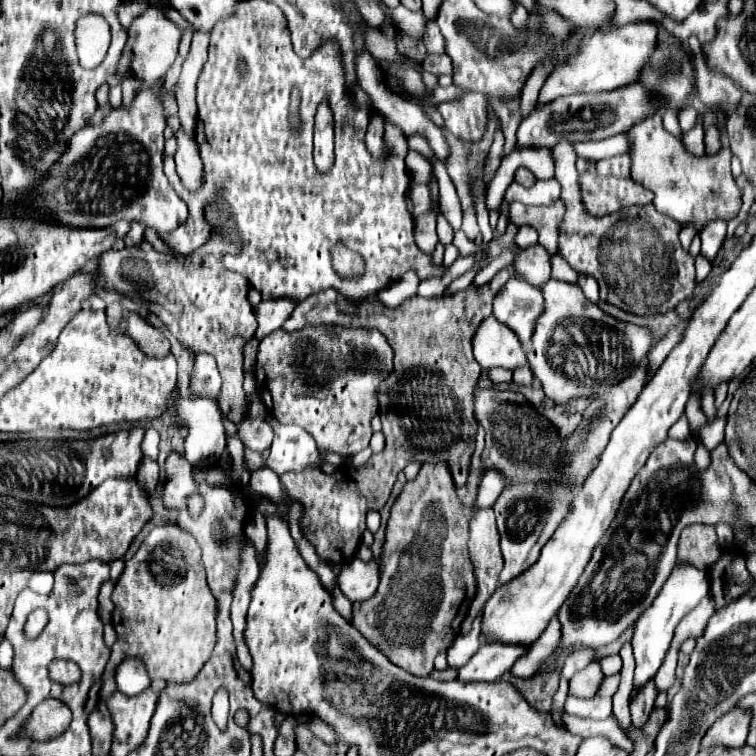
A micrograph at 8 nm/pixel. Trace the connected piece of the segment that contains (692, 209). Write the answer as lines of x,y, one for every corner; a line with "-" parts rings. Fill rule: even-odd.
660,112
634,126
628,134
634,144
634,150
630,152
632,178
654,192
654,206
658,212
670,218
678,218
678,222
682,224
694,222
696,230
702,230
704,224
714,218
730,220
736,216
740,208
740,190
736,188
730,174
732,154
728,146
724,146
714,156
690,154
680,138
672,136
664,128
-
734,194
738,198
734,198

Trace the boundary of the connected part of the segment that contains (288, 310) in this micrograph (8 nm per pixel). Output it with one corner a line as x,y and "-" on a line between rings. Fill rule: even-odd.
278,298
278,300
262,300
256,306
256,320
258,320
258,330
256,338
260,340
262,336
268,336
276,328
280,328
292,314
296,306
290,302
290,298

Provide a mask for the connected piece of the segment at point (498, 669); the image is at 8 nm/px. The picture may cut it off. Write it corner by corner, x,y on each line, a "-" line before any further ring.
480,646
480,650
468,660
466,666
458,668
460,682
492,682
498,680
512,664
522,656
522,646

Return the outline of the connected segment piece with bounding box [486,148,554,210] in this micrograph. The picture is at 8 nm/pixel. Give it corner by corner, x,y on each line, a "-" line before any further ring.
512,148
508,156
502,158
502,164
494,176
494,182
488,184
486,204
488,210
498,210
502,196
508,184
514,180
516,168
528,168
538,180
550,180
554,176
554,158
550,148

